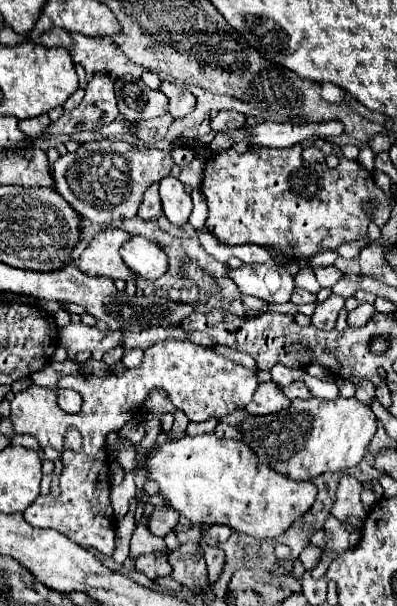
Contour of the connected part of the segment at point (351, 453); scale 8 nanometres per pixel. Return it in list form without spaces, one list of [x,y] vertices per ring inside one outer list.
[[[318,399],[292,401],[284,411],[270,415],[248,415],[236,425],[242,441],[260,457],[262,463],[284,473],[294,481],[310,481],[326,471],[342,471],[356,467],[376,433],[376,415],[370,407],[352,399]]]

